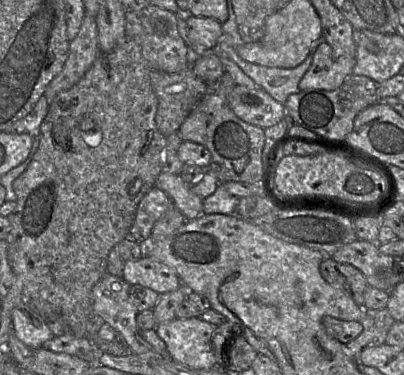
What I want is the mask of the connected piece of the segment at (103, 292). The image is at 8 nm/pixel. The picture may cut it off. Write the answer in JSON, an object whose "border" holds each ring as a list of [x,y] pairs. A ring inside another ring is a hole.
{"border":[[[105,274],[92,289],[95,313],[97,312],[98,316],[123,336],[132,353],[138,356],[150,356],[150,358],[168,357],[156,353],[152,346],[142,338],[136,322],[138,310],[129,299],[130,286],[131,284],[121,277]]]}

